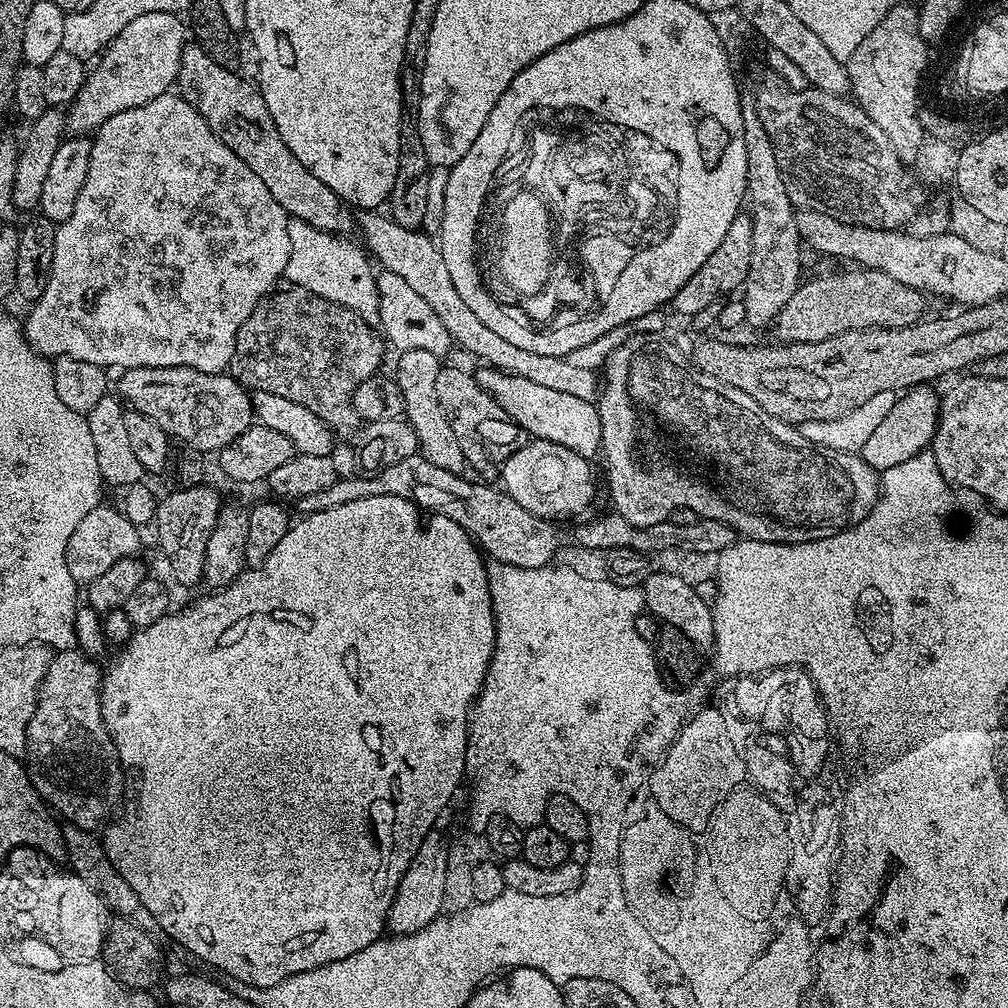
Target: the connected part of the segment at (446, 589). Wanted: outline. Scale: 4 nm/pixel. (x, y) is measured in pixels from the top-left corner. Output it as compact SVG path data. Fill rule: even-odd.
M397 496L358 498L354 502L346 502L342 506L334 506L321 512L309 512L303 518L305 520L300 520L297 524L295 521L289 527L286 538L282 538L282 542L278 542L278 546L270 550L270 554L261 564L245 567L233 584L208 594L212 596L204 596L201 600L194 601L189 608L184 608L181 612L173 611L171 614L158 618L152 625L136 630L128 644L116 652L116 661L106 668L100 685L100 700L103 702L106 730L116 744L121 764L125 769L132 771L133 768L137 778L140 779L140 793L136 796L140 809L130 813L125 820L120 820L117 824L109 823L103 829L102 843L110 862L114 862L118 874L122 874L126 882L130 882L142 906L150 910L159 931L162 930L170 939L177 940L186 951L193 952L198 959L221 968L228 976L233 976L233 981L259 988L281 984L288 976L302 974L306 970L314 970L318 966L338 962L342 958L350 958L350 954L358 954L358 950L370 946L375 940L385 935L388 911L396 897L398 882L402 874L410 866L418 846L422 846L422 842L427 838L428 830L437 827L436 819L439 818L440 811L451 802L460 779L466 776L470 713L473 704L476 703L476 697L484 687L484 679L496 645L496 615L492 609L486 560L476 541L472 539L472 535L462 526L458 526L458 522L435 514L423 516L421 509L417 508L412 501Z

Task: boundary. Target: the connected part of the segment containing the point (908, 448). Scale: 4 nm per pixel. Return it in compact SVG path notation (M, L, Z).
M929 385L907 389L896 401L893 410L886 414L881 425L870 434L870 439L860 448L859 455L874 470L883 473L901 462L917 456L925 451L932 443L933 434L937 430L940 418L941 397Z

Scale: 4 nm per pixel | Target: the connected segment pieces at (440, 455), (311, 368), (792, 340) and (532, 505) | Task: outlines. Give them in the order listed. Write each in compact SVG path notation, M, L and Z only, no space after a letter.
M406 350L395 358L397 360L394 379L402 390L404 416L418 438L419 455L424 456L426 462L434 462L434 466L442 466L442 470L463 473L466 461L462 454L462 442L454 434L454 426L450 426L450 422L438 402L436 383L442 367L441 357L429 354L427 350Z
M302 286L277 287L263 296L250 318L242 322L231 375L248 390L290 398L290 402L314 410L337 437L348 436L362 424L352 405L352 392L366 378L377 375L384 360L381 337L371 326L353 308L330 302Z
M861 267L855 271L805 279L776 315L775 339L786 344L809 344L866 328L905 328L920 323L925 315L925 297L920 289L906 286L877 269Z
M533 439L528 443L532 444L521 443L504 463L503 491L514 498L518 506L526 506L530 514L538 514L546 520L556 522L559 516L582 515L596 496L596 480L588 465L591 463L585 457L574 454L574 450L554 442Z

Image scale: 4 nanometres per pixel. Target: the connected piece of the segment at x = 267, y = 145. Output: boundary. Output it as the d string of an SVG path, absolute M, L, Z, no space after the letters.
M188 42L184 45L180 63L178 92L186 102L194 105L202 118L206 118L210 130L214 130L214 134L218 134L218 138L222 138L222 142L226 142L226 146L230 146L230 150L234 150L234 154L238 154L238 158L242 158L242 162L246 162L246 166L250 166L250 170L254 170L254 174L258 174L258 178L266 182L266 190L274 194L274 202L278 202L278 206L282 206L282 210L286 210L291 219L305 220L310 226L323 232L351 233L351 228L352 231L354 228L354 216L351 216L353 213L345 207L340 197L334 194L334 190L330 190L330 186L318 182L318 178L314 178L314 174L310 174L310 170L306 170L306 166L302 166L298 158L294 158L294 154L290 154L286 142L282 142L278 134L278 126L274 126L274 118L270 118L270 110L266 110L259 87L254 84L252 86L236 75L240 74L218 65L199 45Z

